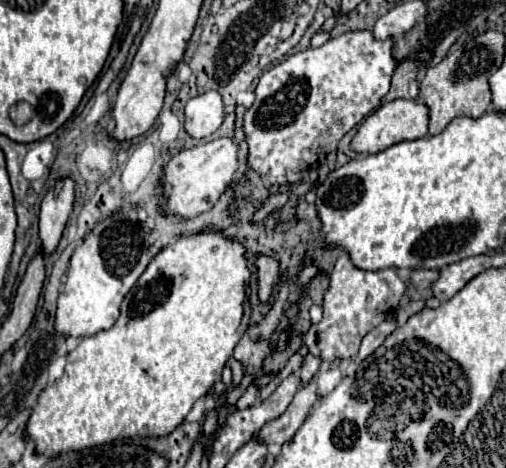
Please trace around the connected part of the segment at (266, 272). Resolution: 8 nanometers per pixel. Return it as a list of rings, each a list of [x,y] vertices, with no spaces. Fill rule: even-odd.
[[[258,253],[256,261],[254,261],[256,269],[258,269],[258,301],[260,303],[270,303],[272,299],[272,291],[280,281],[280,269],[278,269],[278,261],[270,255]]]

